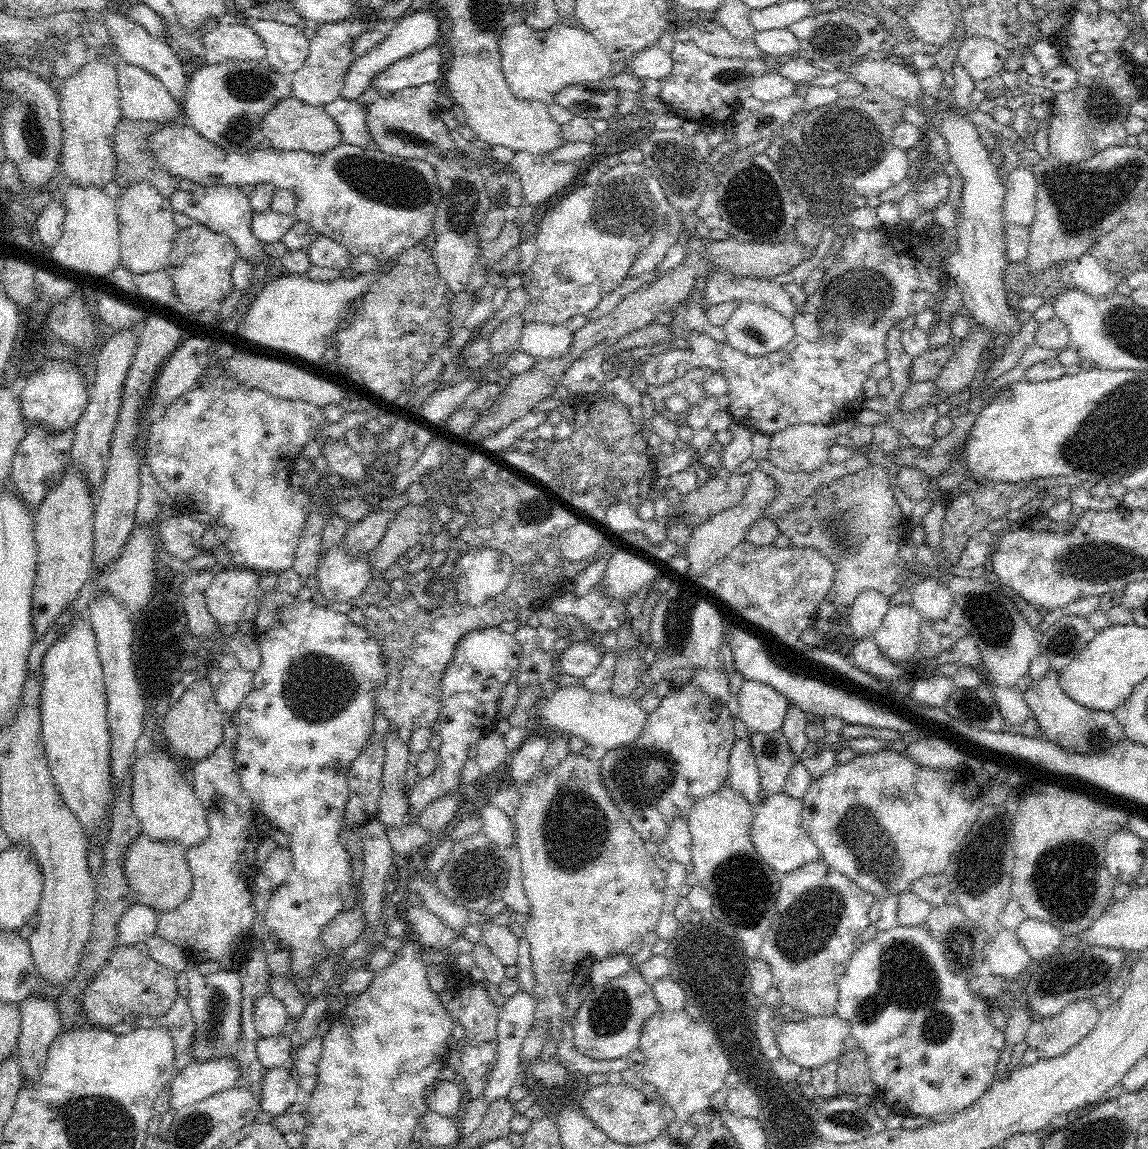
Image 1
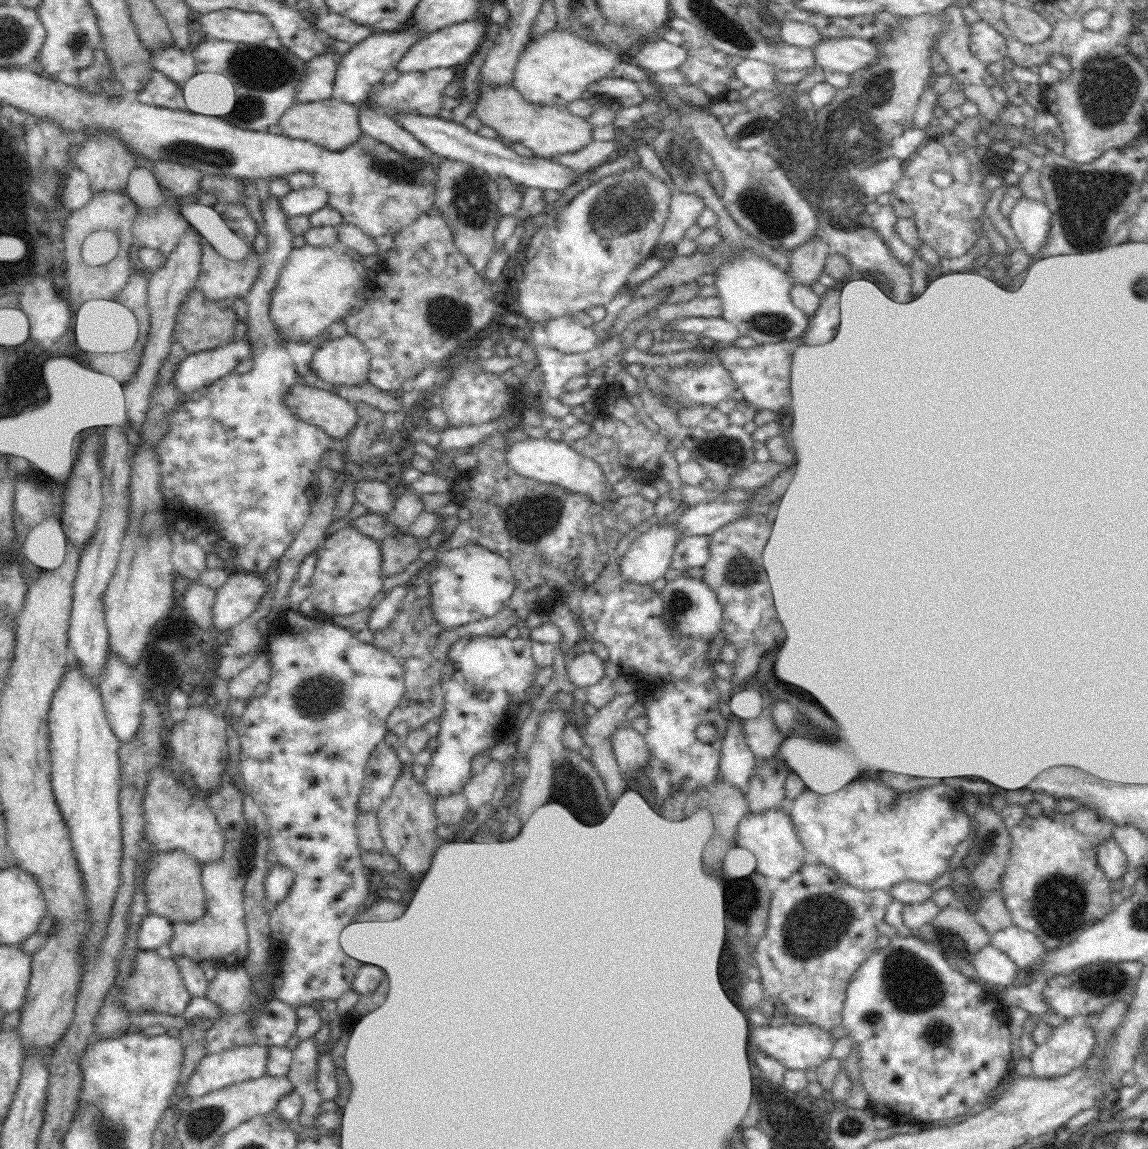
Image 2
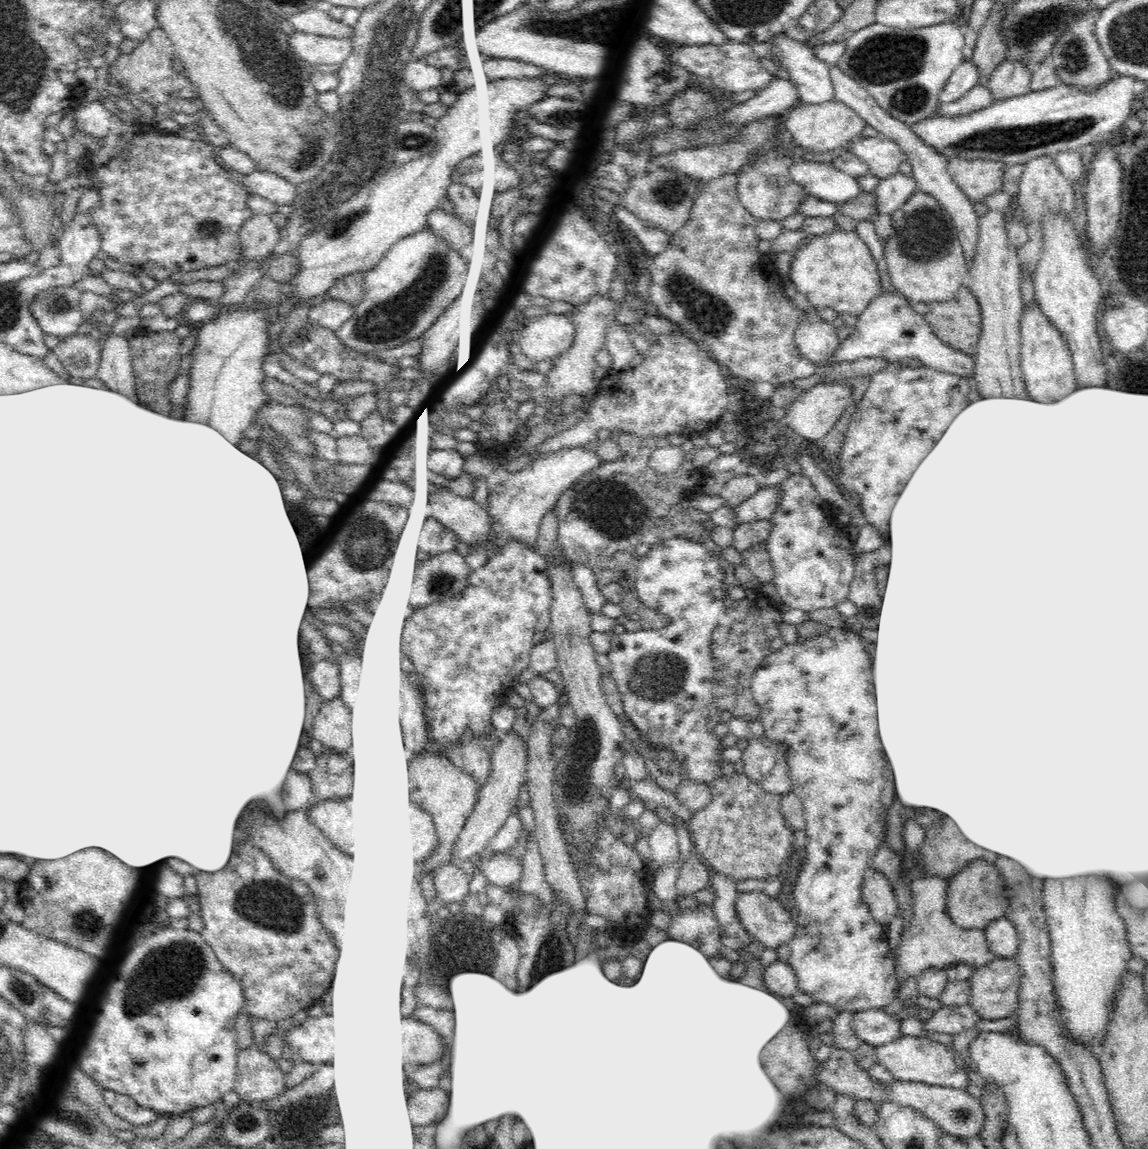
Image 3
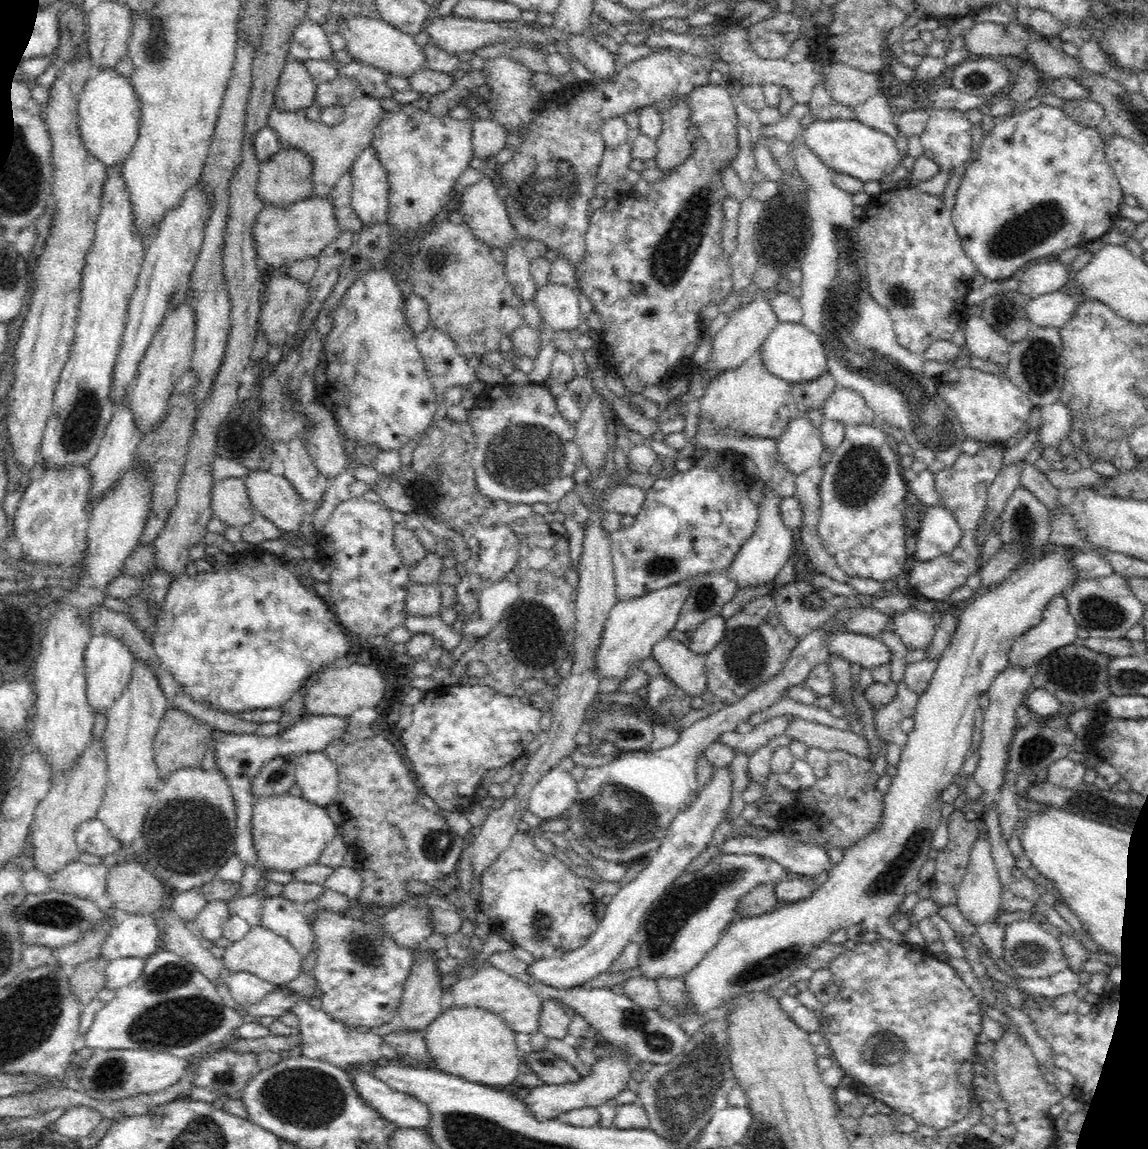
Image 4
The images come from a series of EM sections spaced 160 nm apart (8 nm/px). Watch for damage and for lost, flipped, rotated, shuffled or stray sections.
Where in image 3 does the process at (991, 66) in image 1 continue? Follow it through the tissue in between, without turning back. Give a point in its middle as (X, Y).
(137, 15)

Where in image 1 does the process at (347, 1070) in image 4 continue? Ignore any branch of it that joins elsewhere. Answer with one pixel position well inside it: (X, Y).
(424, 67)

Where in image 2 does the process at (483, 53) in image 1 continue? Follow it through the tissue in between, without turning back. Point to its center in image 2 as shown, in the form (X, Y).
(548, 130)

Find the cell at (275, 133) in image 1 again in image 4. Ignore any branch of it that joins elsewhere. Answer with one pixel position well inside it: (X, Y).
(269, 956)

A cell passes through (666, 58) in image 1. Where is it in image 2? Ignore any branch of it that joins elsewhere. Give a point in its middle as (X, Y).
(656, 56)

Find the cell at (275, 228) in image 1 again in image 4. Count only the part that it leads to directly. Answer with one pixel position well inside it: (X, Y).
(280, 914)

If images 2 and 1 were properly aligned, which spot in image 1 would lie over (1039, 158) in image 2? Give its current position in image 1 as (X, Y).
(1038, 160)

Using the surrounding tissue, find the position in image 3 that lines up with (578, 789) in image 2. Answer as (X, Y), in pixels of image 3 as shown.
(578, 784)

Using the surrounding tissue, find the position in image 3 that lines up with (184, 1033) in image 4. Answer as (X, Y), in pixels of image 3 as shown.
(876, 42)

